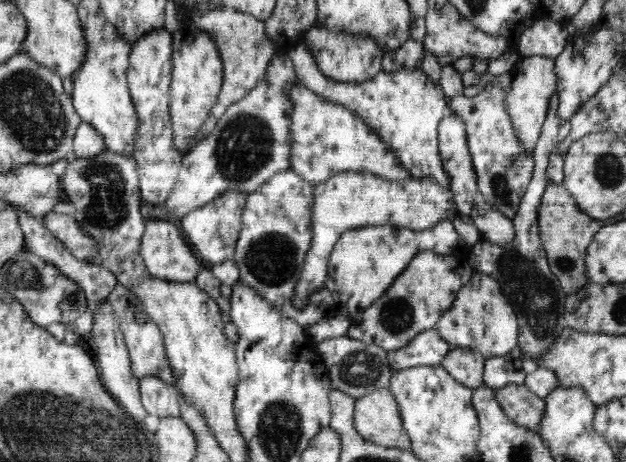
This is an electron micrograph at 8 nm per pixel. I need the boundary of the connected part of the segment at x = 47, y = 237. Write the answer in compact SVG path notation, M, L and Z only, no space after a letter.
M16 209L16 215L19 219L22 231L24 232L25 248L30 250L34 255L41 257L44 261L51 263L62 273L64 277L71 279L84 292L87 301L87 309L91 312L98 309L98 303L114 291L116 284L119 282L111 270L104 269L98 263L88 263L86 260L78 260L70 250L58 241L51 231L46 229L42 218L32 217L21 209Z

